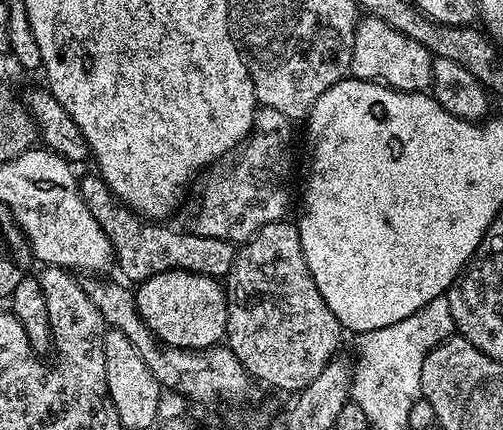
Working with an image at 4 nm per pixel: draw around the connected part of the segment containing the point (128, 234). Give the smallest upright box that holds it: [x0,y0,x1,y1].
[80,173,238,283]

